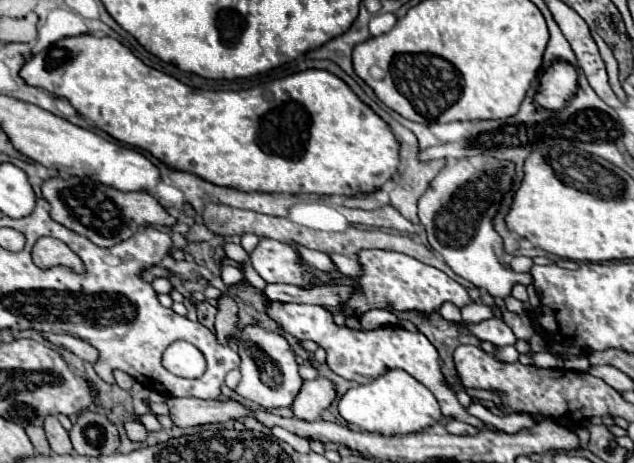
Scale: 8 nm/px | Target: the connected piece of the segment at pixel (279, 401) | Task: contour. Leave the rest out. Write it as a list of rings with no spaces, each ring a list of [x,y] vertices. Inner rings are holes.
[[[252,324],[246,326],[244,330],[238,330],[236,340],[238,340],[238,354],[242,358],[240,364],[242,380],[234,388],[234,392],[240,394],[246,402],[254,402],[262,408],[290,408],[304,380],[298,374],[298,364],[286,338],[268,332],[258,324]]]

